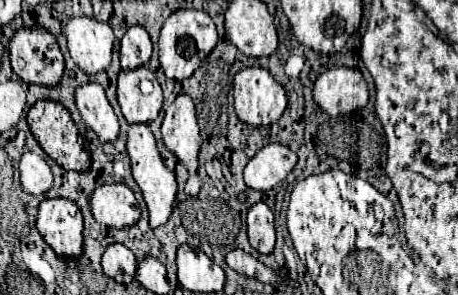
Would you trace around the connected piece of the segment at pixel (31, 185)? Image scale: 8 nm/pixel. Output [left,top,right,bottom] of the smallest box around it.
[19,153,53,195]

